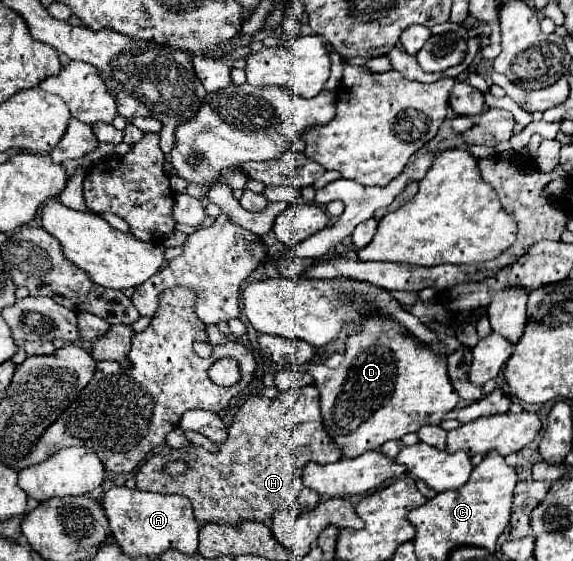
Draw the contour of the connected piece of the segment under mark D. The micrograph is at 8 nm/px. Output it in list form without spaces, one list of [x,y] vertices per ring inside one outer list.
[[[373,314],[373,316],[369,316],[367,320],[363,320],[363,322],[359,324],[359,328],[353,330],[353,332],[347,336],[347,342],[345,342],[345,360],[343,360],[337,368],[327,368],[327,366],[323,366],[323,364],[307,364],[307,366],[303,366],[303,370],[307,370],[307,372],[315,378],[315,386],[317,386],[319,392],[321,392],[321,414],[323,414],[323,428],[325,428],[325,432],[335,440],[335,444],[343,450],[343,454],[345,454],[347,458],[357,458],[357,456],[361,456],[361,454],[367,452],[367,450],[379,450],[387,440],[397,440],[397,438],[401,438],[401,436],[405,436],[405,434],[409,434],[409,432],[417,432],[421,426],[441,424],[443,418],[445,418],[445,416],[457,406],[457,402],[459,402],[459,396],[457,396],[457,392],[453,392],[453,386],[451,386],[451,382],[449,382],[449,378],[447,378],[447,360],[445,360],[443,356],[437,356],[429,344],[421,344],[421,342],[413,340],[411,336],[403,334],[401,330],[397,330],[397,328],[395,328],[395,322],[381,322],[381,316],[379,316],[379,314]]]

